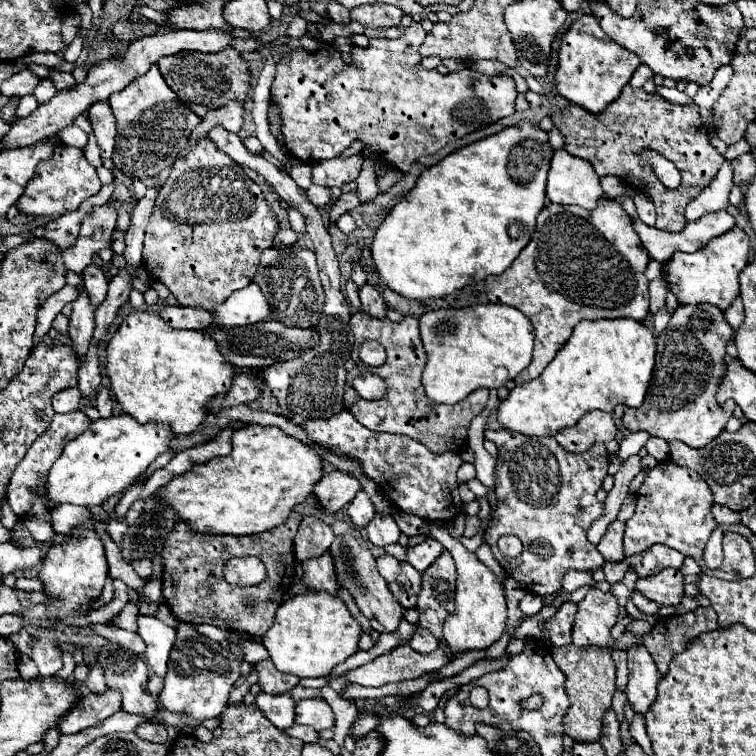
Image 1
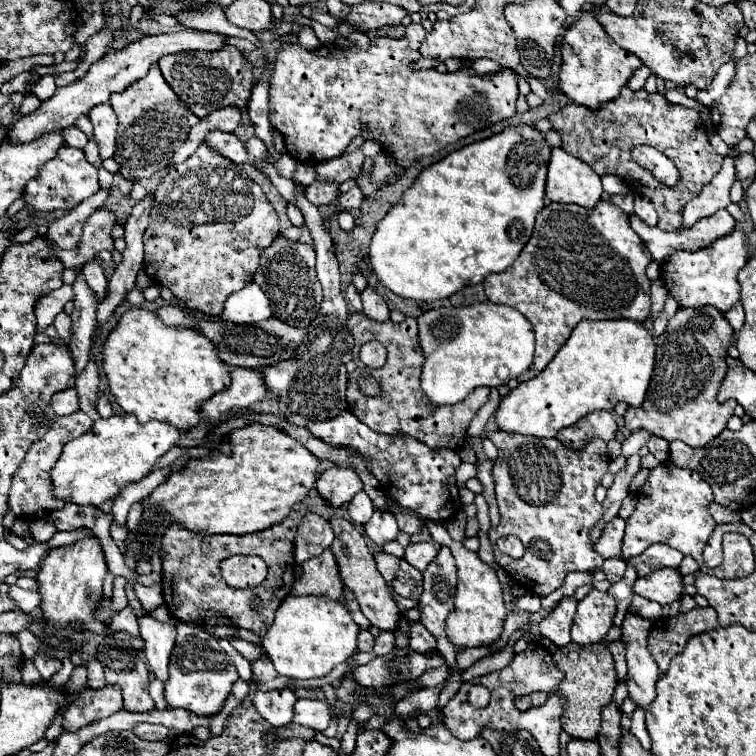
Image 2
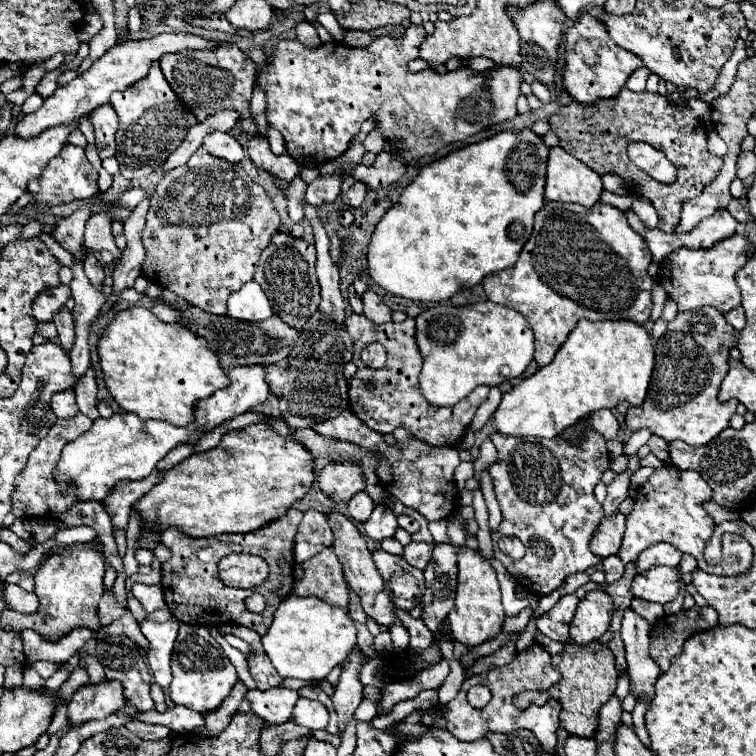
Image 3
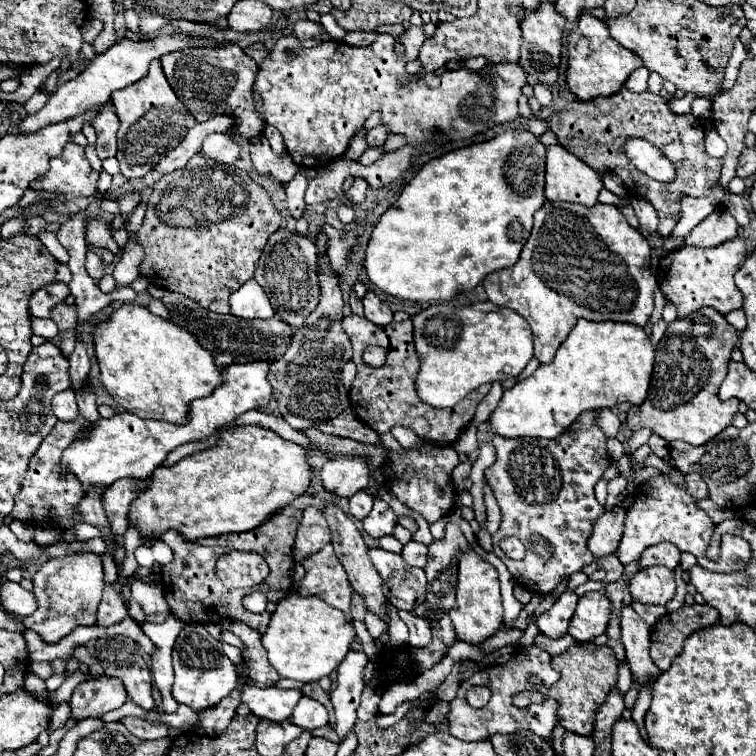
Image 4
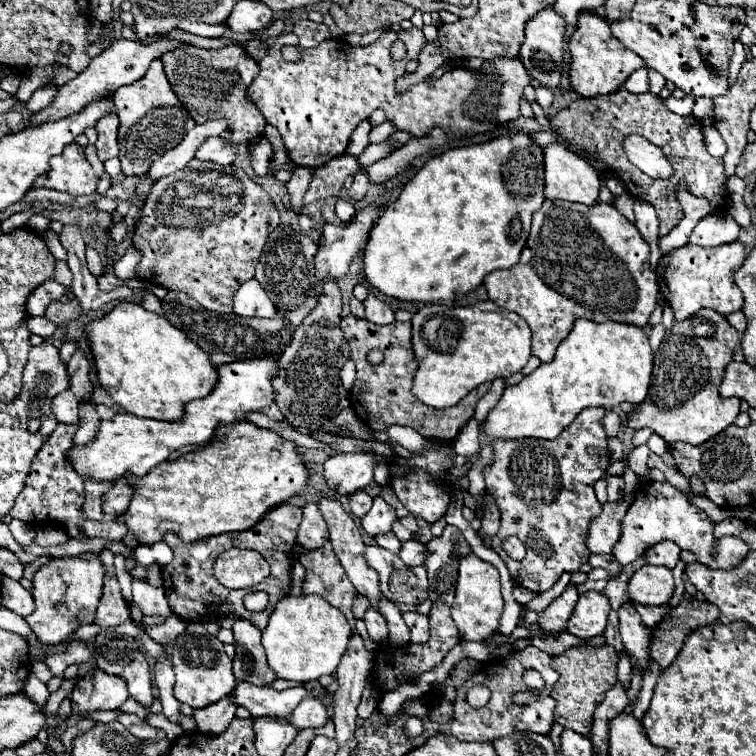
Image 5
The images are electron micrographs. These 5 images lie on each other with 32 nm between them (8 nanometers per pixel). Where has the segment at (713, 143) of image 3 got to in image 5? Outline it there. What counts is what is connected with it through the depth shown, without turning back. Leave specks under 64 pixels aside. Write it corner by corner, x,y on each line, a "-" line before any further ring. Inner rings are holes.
706,126
704,128
704,144
706,144
706,150
712,154
712,156
724,156
724,140
722,136
718,134
718,130
714,126

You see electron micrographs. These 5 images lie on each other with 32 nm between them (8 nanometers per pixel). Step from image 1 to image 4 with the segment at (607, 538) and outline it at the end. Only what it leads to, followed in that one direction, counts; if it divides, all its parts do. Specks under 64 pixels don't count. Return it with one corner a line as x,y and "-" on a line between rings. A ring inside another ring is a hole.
618,506
614,510
604,512
604,516
600,516
594,524
592,536
588,540
588,550
602,558
608,554
614,554
620,540
622,540
622,530
624,530
624,516
626,512

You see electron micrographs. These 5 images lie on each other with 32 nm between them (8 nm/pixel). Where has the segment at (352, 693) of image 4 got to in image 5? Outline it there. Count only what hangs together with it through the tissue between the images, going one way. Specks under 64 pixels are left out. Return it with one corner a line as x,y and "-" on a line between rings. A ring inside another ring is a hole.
354,634
336,670
338,688
334,692
334,726
338,746
346,744
354,736
356,708
360,704
362,690
368,686
370,664
372,664
370,652
366,652
362,638

